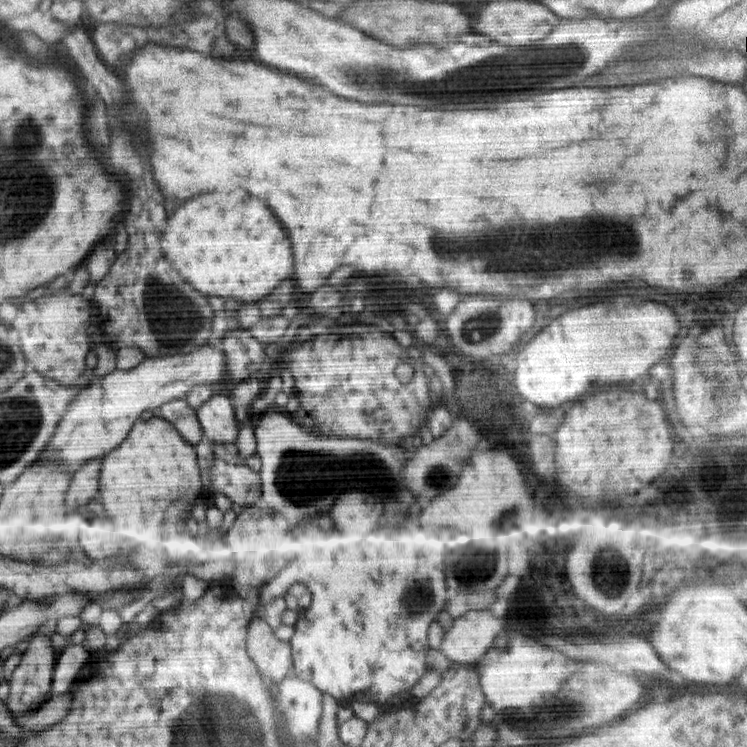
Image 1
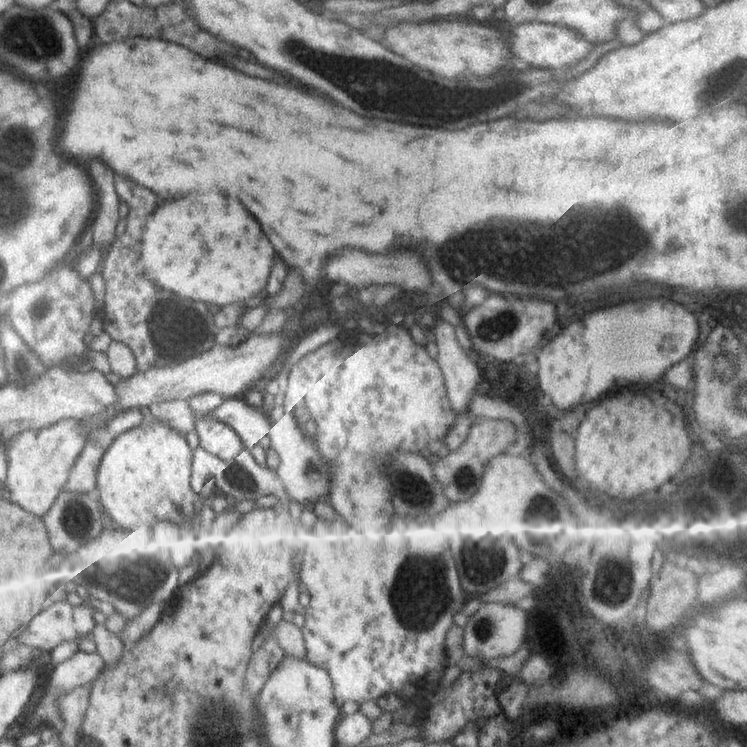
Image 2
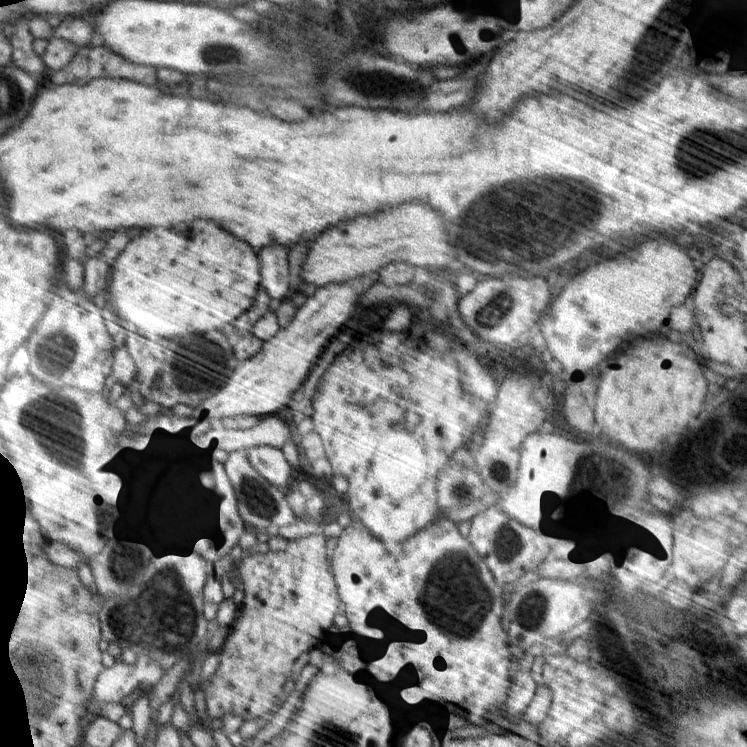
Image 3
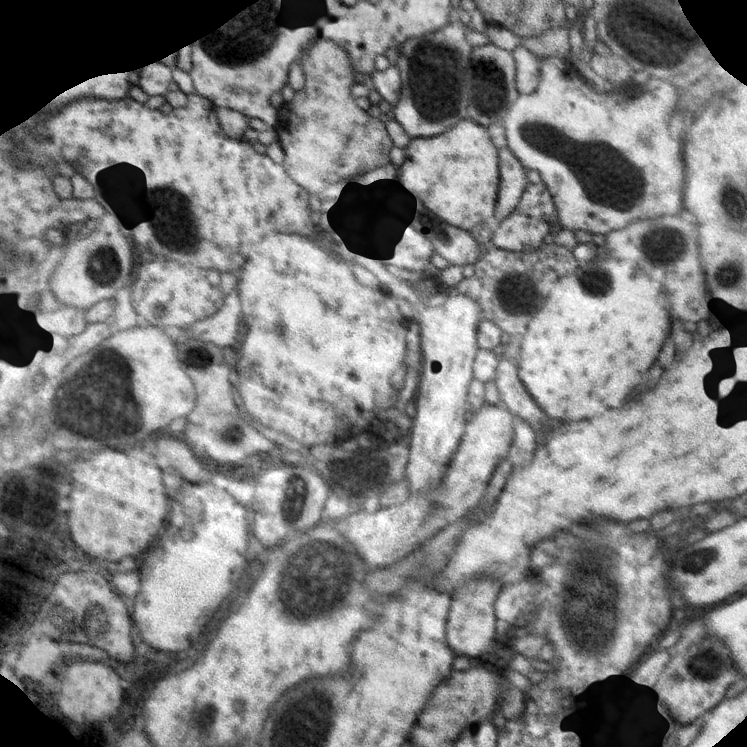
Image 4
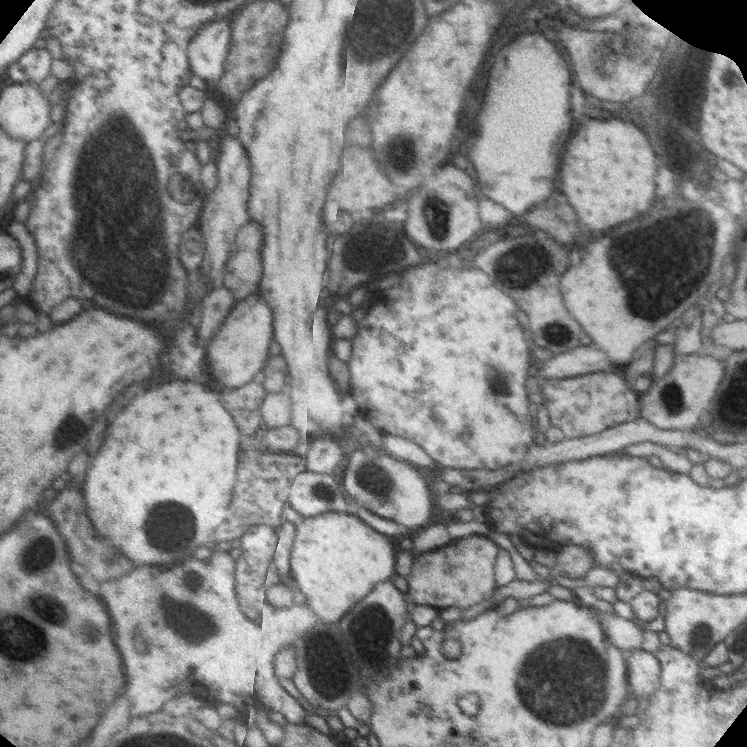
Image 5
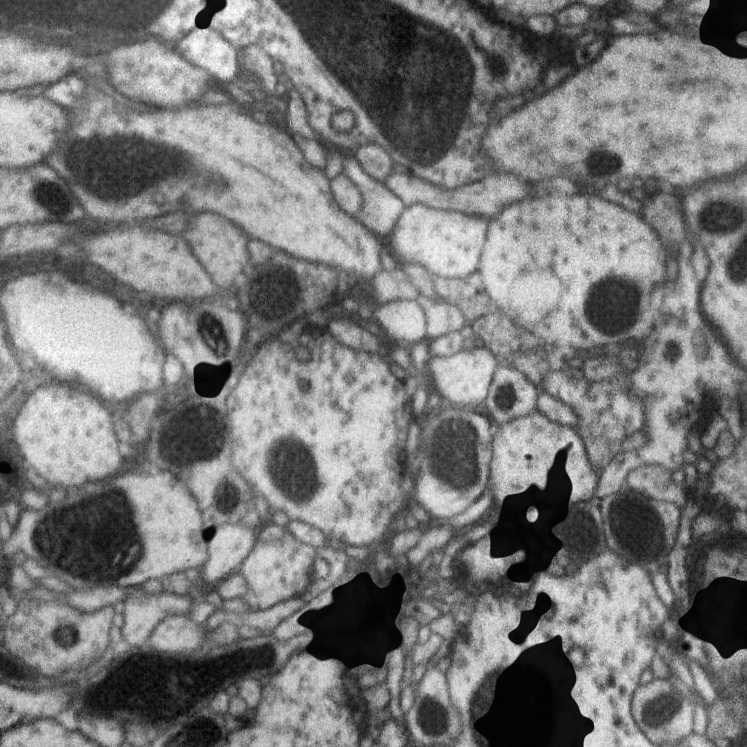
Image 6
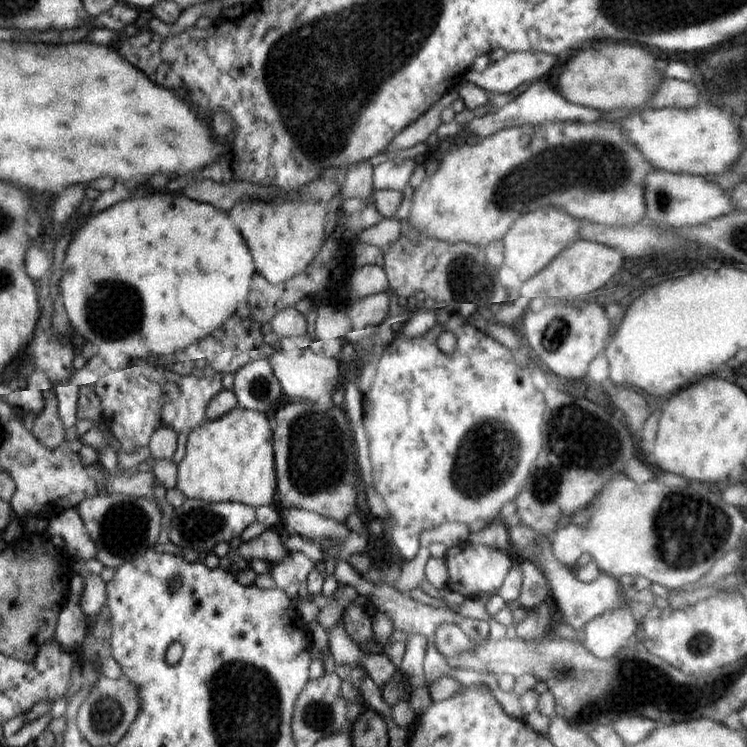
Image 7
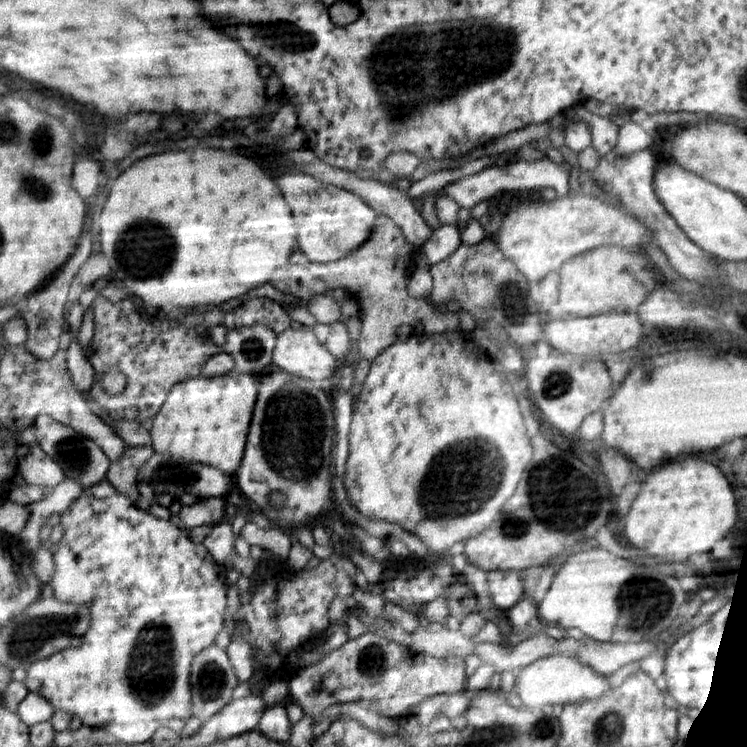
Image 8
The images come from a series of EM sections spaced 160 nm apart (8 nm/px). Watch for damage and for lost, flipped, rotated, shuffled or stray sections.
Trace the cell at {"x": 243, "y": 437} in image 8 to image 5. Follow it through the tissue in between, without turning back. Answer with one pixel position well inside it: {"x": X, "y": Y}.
{"x": 336, "y": 559}

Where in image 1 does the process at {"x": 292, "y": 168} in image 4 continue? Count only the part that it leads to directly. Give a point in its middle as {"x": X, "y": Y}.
{"x": 181, "y": 706}

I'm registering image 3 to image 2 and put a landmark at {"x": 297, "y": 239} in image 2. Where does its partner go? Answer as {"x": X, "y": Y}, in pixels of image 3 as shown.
{"x": 288, "y": 245}

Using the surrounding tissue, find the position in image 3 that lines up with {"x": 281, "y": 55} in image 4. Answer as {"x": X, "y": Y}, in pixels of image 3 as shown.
{"x": 295, "y": 695}

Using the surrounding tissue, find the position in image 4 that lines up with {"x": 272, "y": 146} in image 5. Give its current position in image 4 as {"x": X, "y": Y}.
{"x": 427, "y": 627}

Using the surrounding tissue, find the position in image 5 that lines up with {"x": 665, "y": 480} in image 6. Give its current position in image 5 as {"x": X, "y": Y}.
{"x": 278, "y": 657}

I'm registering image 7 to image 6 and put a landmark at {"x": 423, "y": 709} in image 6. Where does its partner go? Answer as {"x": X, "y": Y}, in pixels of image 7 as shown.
{"x": 336, "y": 707}

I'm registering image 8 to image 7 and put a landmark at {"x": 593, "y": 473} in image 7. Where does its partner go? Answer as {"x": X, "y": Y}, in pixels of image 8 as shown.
{"x": 548, "y": 524}

